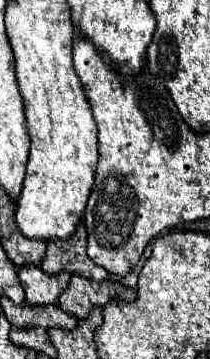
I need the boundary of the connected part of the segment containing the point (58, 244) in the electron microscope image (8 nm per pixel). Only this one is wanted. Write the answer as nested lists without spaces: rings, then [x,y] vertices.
[[[82,221],[70,239],[48,239],[46,243],[46,255],[40,267],[48,275],[68,271],[94,281],[104,281],[108,277],[106,269],[92,263],[92,259],[88,259],[86,255],[86,227]]]

